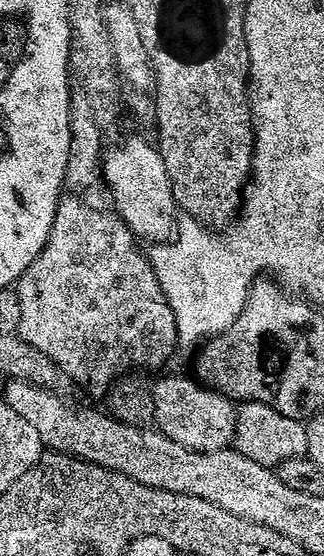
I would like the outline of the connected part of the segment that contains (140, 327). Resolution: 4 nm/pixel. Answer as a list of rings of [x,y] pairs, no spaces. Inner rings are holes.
[[[74,196],[64,197],[60,201],[59,211],[55,217],[46,248],[40,252],[39,259],[24,272],[17,283],[21,300],[21,328],[18,335],[25,340],[25,344],[33,344],[33,348],[45,352],[45,356],[49,356],[49,360],[53,360],[53,364],[57,364],[60,372],[68,379],[72,378],[81,389],[107,392],[124,375],[161,369],[174,356],[175,350],[180,349],[179,325],[171,302],[167,299],[163,284],[159,280],[158,269],[154,265],[151,267],[150,260],[143,255],[142,248],[144,249],[144,247],[141,245],[140,239],[136,238],[134,232],[128,228],[127,223],[119,217],[118,213],[111,211],[110,214],[109,211],[98,210],[95,206],[98,205]]]

